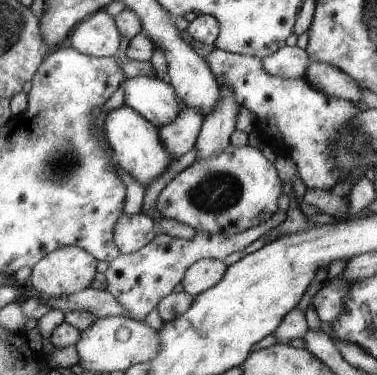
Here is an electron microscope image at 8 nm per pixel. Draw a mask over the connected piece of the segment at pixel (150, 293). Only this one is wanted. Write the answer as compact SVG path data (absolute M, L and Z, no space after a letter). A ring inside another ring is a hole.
M279 209L259 225L249 227L243 231L227 234L223 232L195 232L191 239L172 238L165 234L155 234L149 244L145 244L138 250L128 254L119 254L113 261L108 263L104 274L106 286L104 287L121 307L124 307L130 317L146 316L159 300L173 291L173 287L180 283L185 270L194 261L201 258L217 258L223 260L226 255L233 251L242 250L253 240L265 234L280 222L285 220L285 211Z

